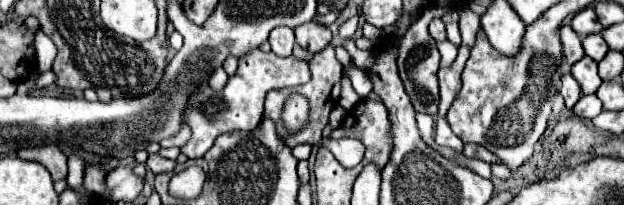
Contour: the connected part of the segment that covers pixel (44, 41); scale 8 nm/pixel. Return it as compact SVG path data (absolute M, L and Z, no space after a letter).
M41 29L37 31L35 35L35 59L37 59L37 67L43 69L43 71L49 71L51 65L53 65L53 59L57 55L57 47L55 43L45 35L41 33Z

